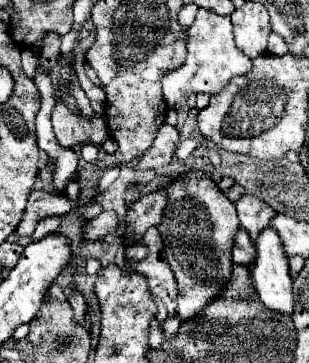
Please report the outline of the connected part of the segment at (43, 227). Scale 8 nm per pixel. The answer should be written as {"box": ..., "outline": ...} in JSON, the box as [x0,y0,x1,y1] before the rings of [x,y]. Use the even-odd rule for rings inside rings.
{"box":[32,216,60,240],"outline":[[[48,216],[48,218],[44,218],[42,222],[38,222],[38,226],[36,226],[32,238],[34,238],[34,240],[42,240],[44,236],[54,234],[54,232],[58,230],[58,226],[60,226],[60,218],[56,218],[56,216]]]}

